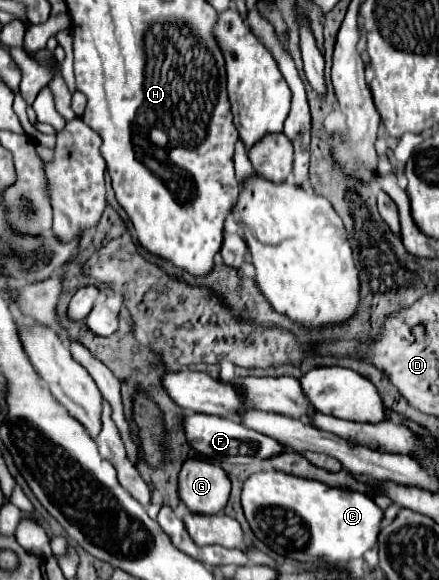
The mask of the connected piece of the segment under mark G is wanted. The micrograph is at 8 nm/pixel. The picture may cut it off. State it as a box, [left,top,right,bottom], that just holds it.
[178,458,230,514]

